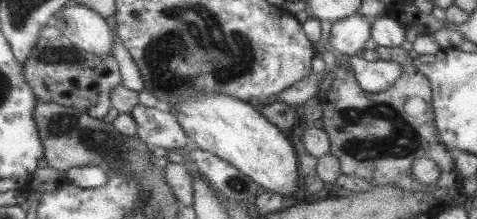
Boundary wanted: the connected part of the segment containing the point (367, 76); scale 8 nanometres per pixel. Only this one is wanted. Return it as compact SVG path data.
M360 55L349 57L358 85L367 92L383 92L401 76L401 65L387 61L366 61Z

